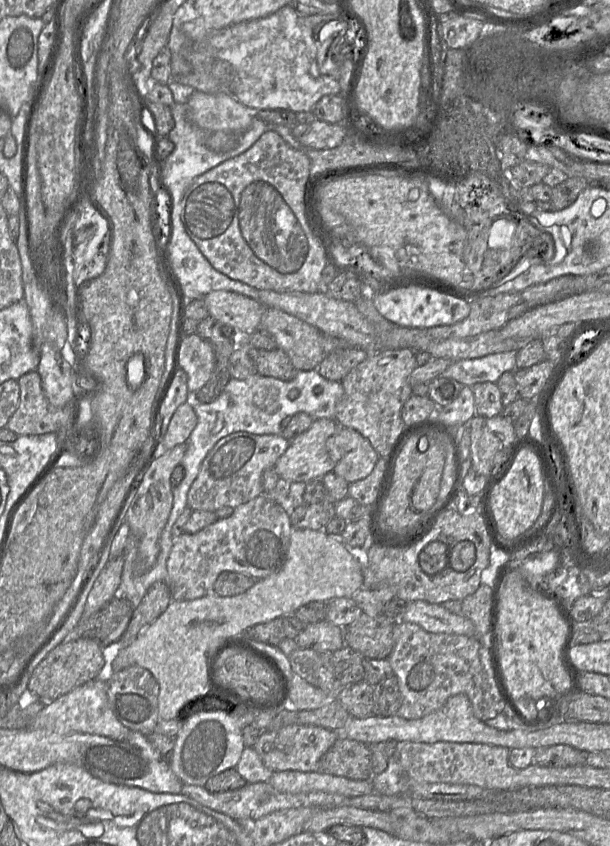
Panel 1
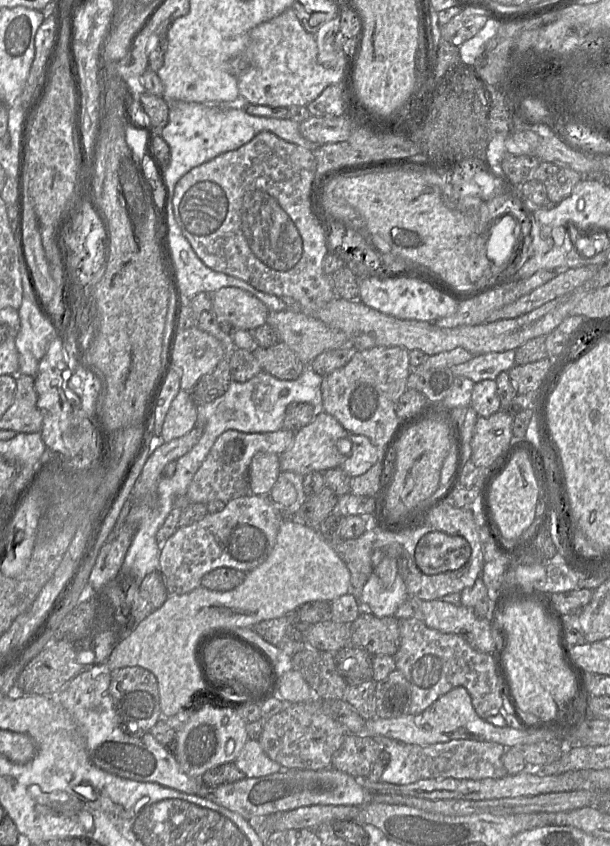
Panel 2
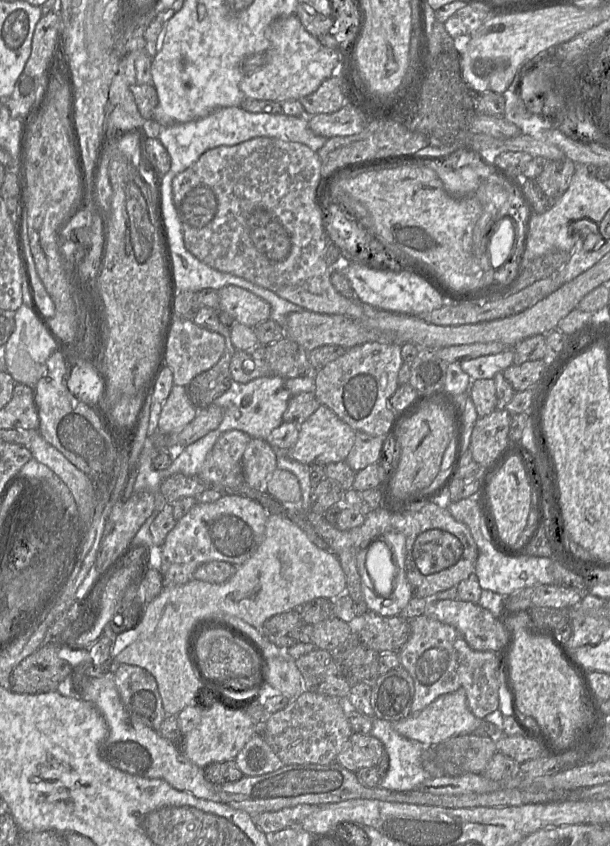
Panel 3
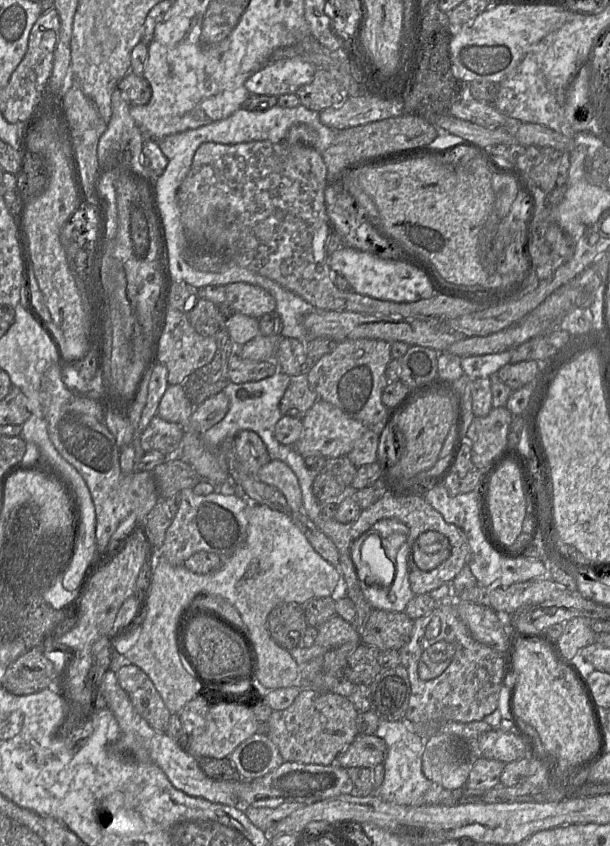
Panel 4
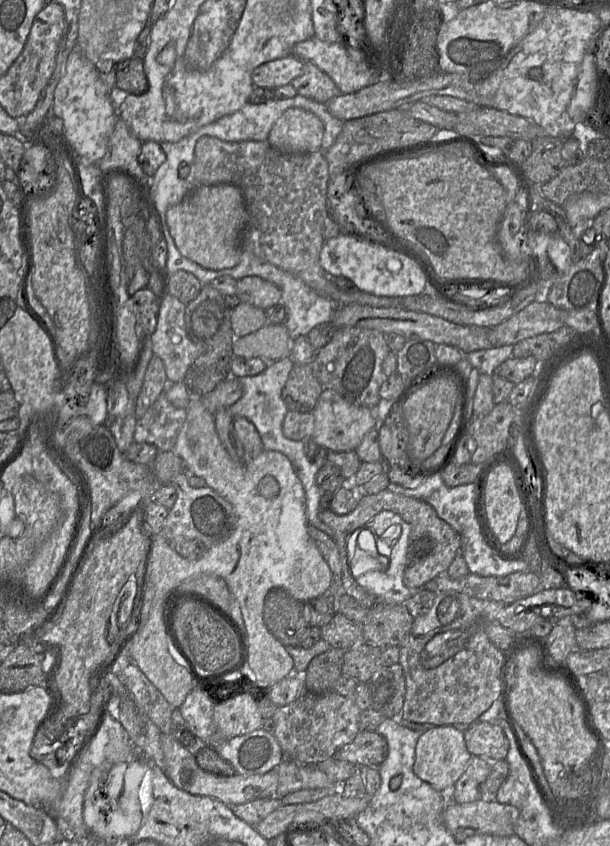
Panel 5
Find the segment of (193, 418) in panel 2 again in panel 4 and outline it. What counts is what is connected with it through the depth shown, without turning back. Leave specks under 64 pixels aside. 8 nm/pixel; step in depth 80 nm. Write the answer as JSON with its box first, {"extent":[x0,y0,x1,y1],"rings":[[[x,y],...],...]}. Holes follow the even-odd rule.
{"extent":[157,384,194,425],"rings":[[[182,384],[168,385],[158,407],[157,414],[168,422],[186,425],[194,411]]]}

